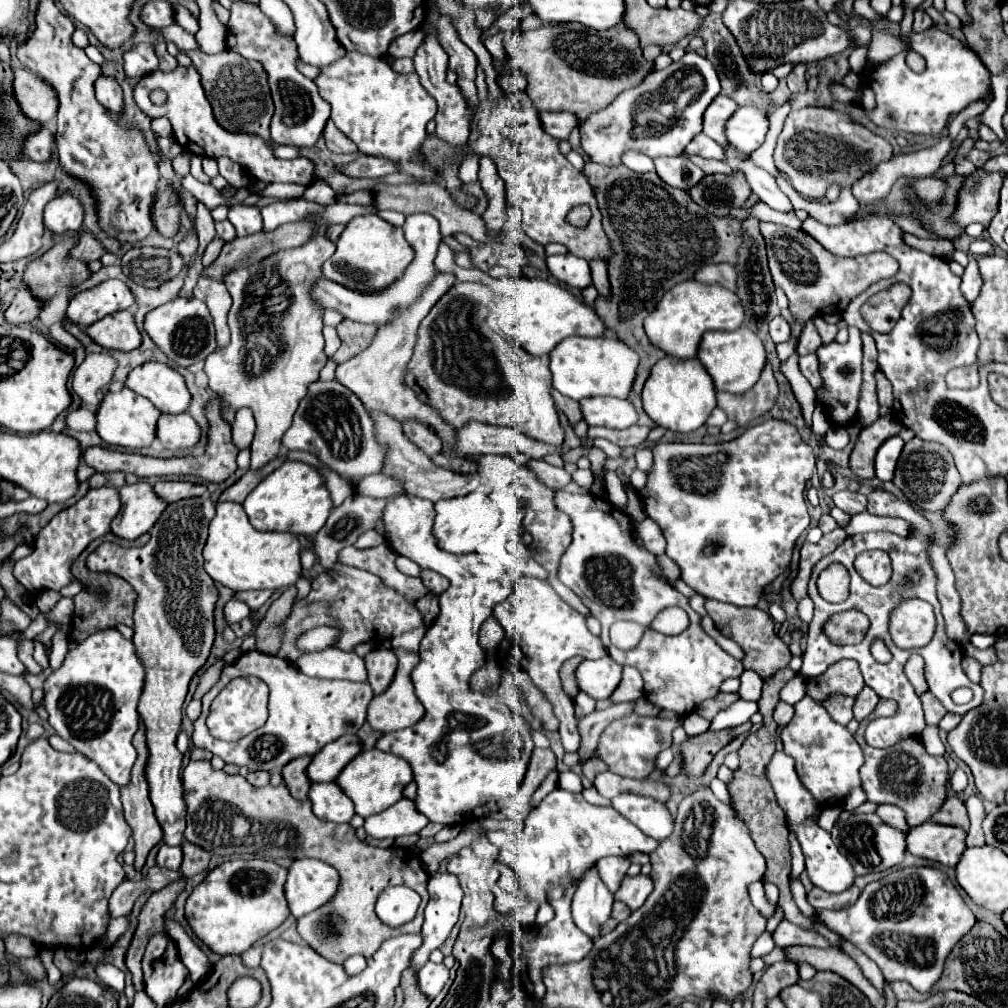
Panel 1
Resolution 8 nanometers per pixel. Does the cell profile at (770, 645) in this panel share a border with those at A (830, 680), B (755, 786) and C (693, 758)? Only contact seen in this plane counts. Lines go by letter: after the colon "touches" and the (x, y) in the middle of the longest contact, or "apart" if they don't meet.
A: apart
B: touches (776, 672)
C: apart

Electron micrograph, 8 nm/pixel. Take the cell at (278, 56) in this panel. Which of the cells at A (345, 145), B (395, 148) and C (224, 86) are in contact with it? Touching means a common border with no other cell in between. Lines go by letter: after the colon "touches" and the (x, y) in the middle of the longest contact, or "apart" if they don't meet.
A: touches (324, 126)
B: touches (322, 98)
C: touches (267, 82)

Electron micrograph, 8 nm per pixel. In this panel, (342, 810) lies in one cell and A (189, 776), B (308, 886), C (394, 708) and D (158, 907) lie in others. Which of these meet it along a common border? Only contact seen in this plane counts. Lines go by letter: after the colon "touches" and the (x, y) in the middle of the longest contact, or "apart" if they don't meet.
A: touches (323, 819)
B: apart
C: apart
D: apart

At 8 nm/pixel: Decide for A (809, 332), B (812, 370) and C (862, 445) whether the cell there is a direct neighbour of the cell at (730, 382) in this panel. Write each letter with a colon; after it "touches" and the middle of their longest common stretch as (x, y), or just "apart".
A: apart
B: apart
C: apart

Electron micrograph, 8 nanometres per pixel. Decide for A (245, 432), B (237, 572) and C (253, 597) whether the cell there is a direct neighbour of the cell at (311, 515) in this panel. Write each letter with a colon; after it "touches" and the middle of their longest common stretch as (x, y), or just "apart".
A: apart
B: touches (270, 531)
C: apart

